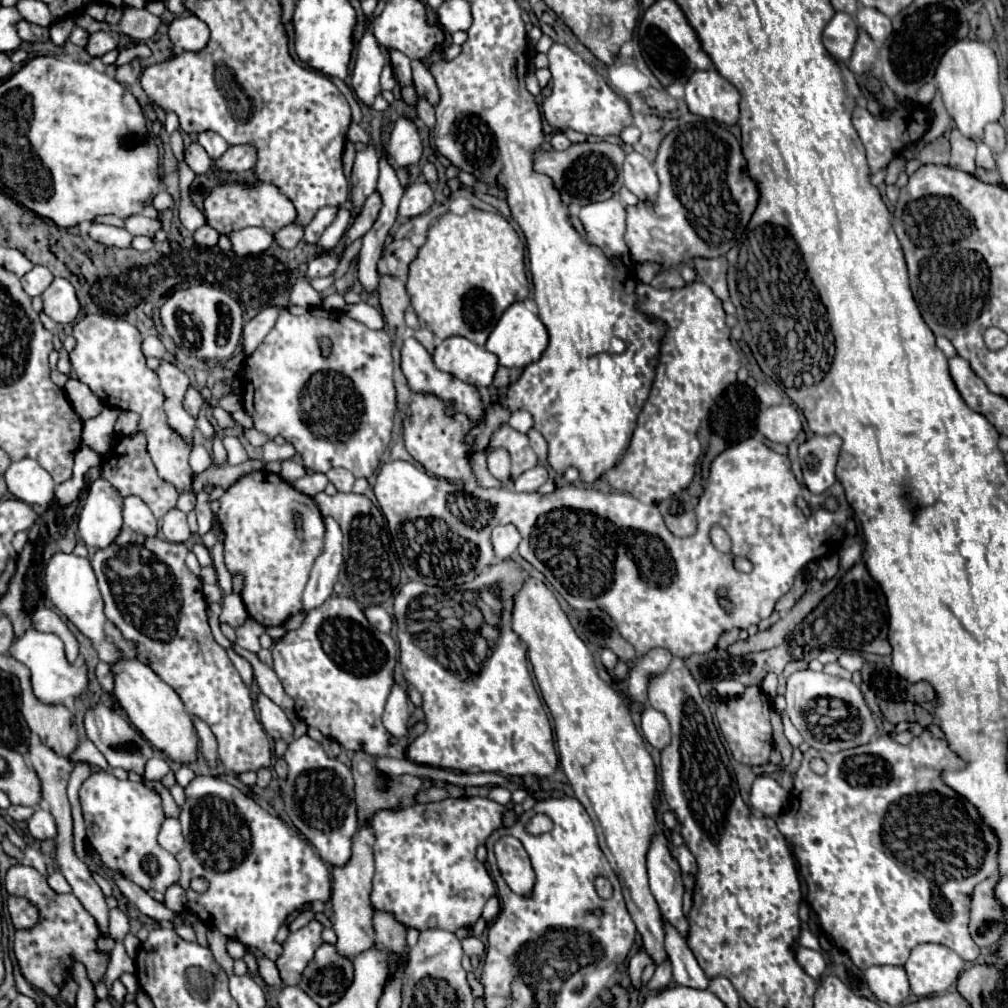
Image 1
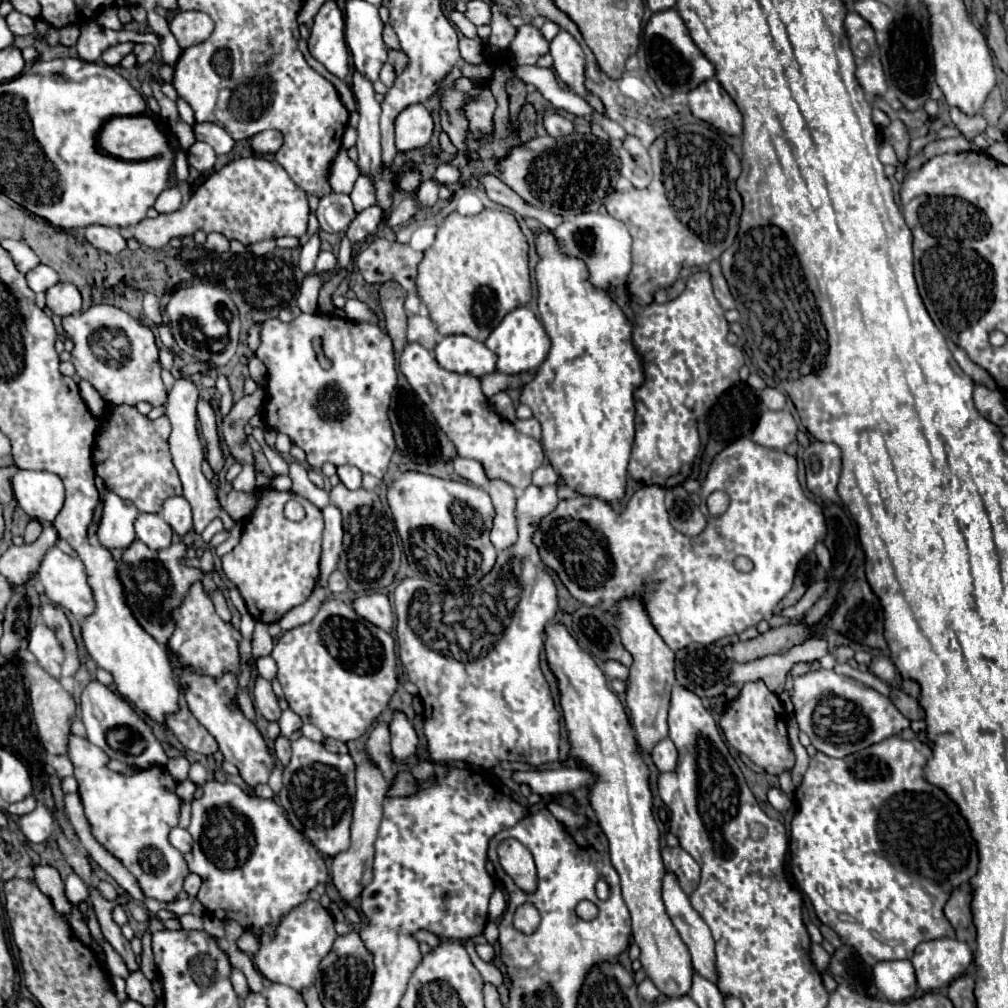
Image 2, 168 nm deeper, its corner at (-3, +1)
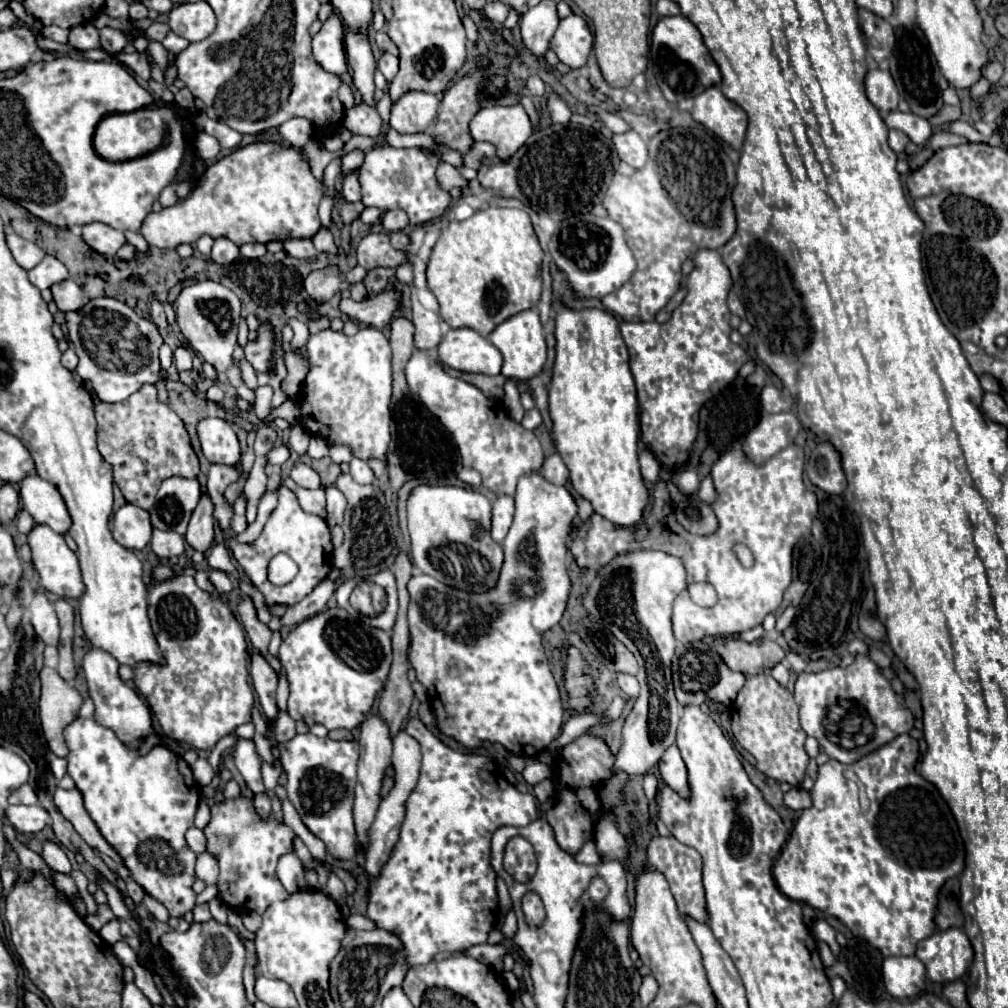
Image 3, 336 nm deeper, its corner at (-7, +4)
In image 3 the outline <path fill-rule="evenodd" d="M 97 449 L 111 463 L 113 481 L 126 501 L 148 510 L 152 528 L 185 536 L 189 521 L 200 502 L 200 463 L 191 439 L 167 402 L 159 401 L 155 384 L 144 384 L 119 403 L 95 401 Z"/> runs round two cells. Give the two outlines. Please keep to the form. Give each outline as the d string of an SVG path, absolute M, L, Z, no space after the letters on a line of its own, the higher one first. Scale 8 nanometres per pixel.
M144 384L119 403L96 400L94 414L97 449L111 463L113 481L130 504L150 510L160 484L167 477L199 478L200 463L184 422L167 402L159 401L155 384Z
M167 477L155 495L155 504L148 510L152 528L185 536L189 521L200 502L199 479Z

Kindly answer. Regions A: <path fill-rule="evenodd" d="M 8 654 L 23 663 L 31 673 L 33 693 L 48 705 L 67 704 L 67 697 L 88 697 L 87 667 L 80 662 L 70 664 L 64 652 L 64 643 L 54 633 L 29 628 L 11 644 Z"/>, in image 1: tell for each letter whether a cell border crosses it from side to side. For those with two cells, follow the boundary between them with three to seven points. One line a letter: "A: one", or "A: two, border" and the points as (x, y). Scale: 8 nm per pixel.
A: one

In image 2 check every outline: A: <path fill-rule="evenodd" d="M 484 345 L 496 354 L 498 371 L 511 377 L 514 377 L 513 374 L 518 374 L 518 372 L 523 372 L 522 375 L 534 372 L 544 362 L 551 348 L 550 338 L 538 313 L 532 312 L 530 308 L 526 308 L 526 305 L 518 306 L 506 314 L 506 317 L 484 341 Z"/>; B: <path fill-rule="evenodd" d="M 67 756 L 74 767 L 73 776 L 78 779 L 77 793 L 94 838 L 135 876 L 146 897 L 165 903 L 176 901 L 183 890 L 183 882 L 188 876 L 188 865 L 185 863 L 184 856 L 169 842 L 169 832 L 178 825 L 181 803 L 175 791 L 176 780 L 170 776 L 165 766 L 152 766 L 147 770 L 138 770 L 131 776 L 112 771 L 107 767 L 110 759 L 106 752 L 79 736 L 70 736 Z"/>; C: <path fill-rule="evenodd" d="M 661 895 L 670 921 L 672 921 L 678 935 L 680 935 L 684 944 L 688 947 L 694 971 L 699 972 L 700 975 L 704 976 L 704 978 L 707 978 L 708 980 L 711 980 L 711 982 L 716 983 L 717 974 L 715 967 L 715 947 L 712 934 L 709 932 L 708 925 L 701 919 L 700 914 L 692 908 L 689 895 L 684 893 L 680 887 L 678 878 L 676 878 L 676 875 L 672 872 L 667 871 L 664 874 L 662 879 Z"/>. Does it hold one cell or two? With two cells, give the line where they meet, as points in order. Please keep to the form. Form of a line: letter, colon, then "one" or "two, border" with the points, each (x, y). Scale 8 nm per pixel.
A: one
B: one
C: one

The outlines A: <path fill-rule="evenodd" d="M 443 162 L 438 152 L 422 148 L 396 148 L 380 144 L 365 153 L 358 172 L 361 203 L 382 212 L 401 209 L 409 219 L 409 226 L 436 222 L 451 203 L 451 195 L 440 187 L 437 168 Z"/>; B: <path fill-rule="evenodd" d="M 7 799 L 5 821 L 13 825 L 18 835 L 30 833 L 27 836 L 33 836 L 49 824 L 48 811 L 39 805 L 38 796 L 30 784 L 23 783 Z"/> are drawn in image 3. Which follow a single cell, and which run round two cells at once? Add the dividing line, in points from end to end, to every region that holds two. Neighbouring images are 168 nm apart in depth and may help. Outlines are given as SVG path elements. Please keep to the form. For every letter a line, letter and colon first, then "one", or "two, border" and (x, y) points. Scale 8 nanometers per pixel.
A: one
B: two, border (8, 804), (23, 804), (38, 804)

